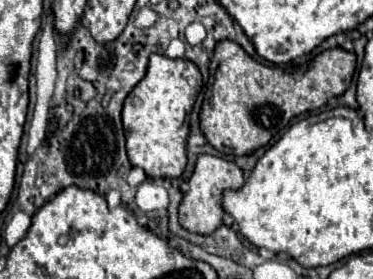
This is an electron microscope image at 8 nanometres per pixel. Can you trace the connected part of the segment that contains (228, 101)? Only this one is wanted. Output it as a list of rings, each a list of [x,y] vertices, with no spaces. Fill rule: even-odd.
[[[221,41],[215,47],[215,59],[219,59],[219,67],[201,107],[201,129],[207,141],[225,155],[249,155],[259,147],[265,147],[293,117],[319,109],[343,95],[349,89],[357,67],[355,53],[329,49],[291,73],[255,61],[235,41]]]

